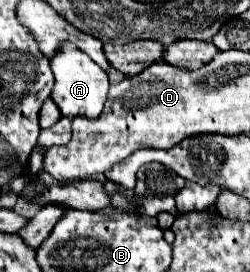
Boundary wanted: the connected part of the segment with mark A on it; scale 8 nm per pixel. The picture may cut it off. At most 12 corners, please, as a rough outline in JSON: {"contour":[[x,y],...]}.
{"contour":[[74,43],[50,59],[64,117],[96,119],[108,75]]}

